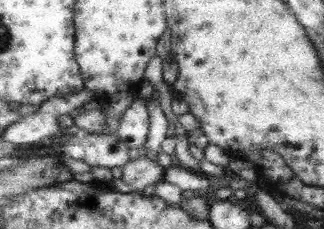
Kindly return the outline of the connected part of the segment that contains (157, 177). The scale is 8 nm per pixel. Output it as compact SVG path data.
M146 156L128 161L117 174L128 185L130 192L142 191L146 186L154 185L163 179L164 169L162 166L148 159Z

